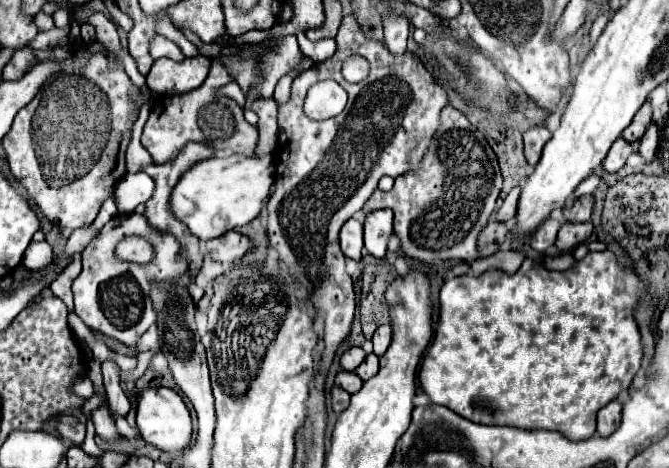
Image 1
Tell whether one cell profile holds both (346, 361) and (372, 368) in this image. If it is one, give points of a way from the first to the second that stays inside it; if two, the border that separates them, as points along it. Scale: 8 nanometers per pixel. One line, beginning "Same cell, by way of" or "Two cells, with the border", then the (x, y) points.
Two cells, with the border (355, 372), (356, 367), (359, 367), (362, 364), (362, 361), (367, 357), (367, 355)

